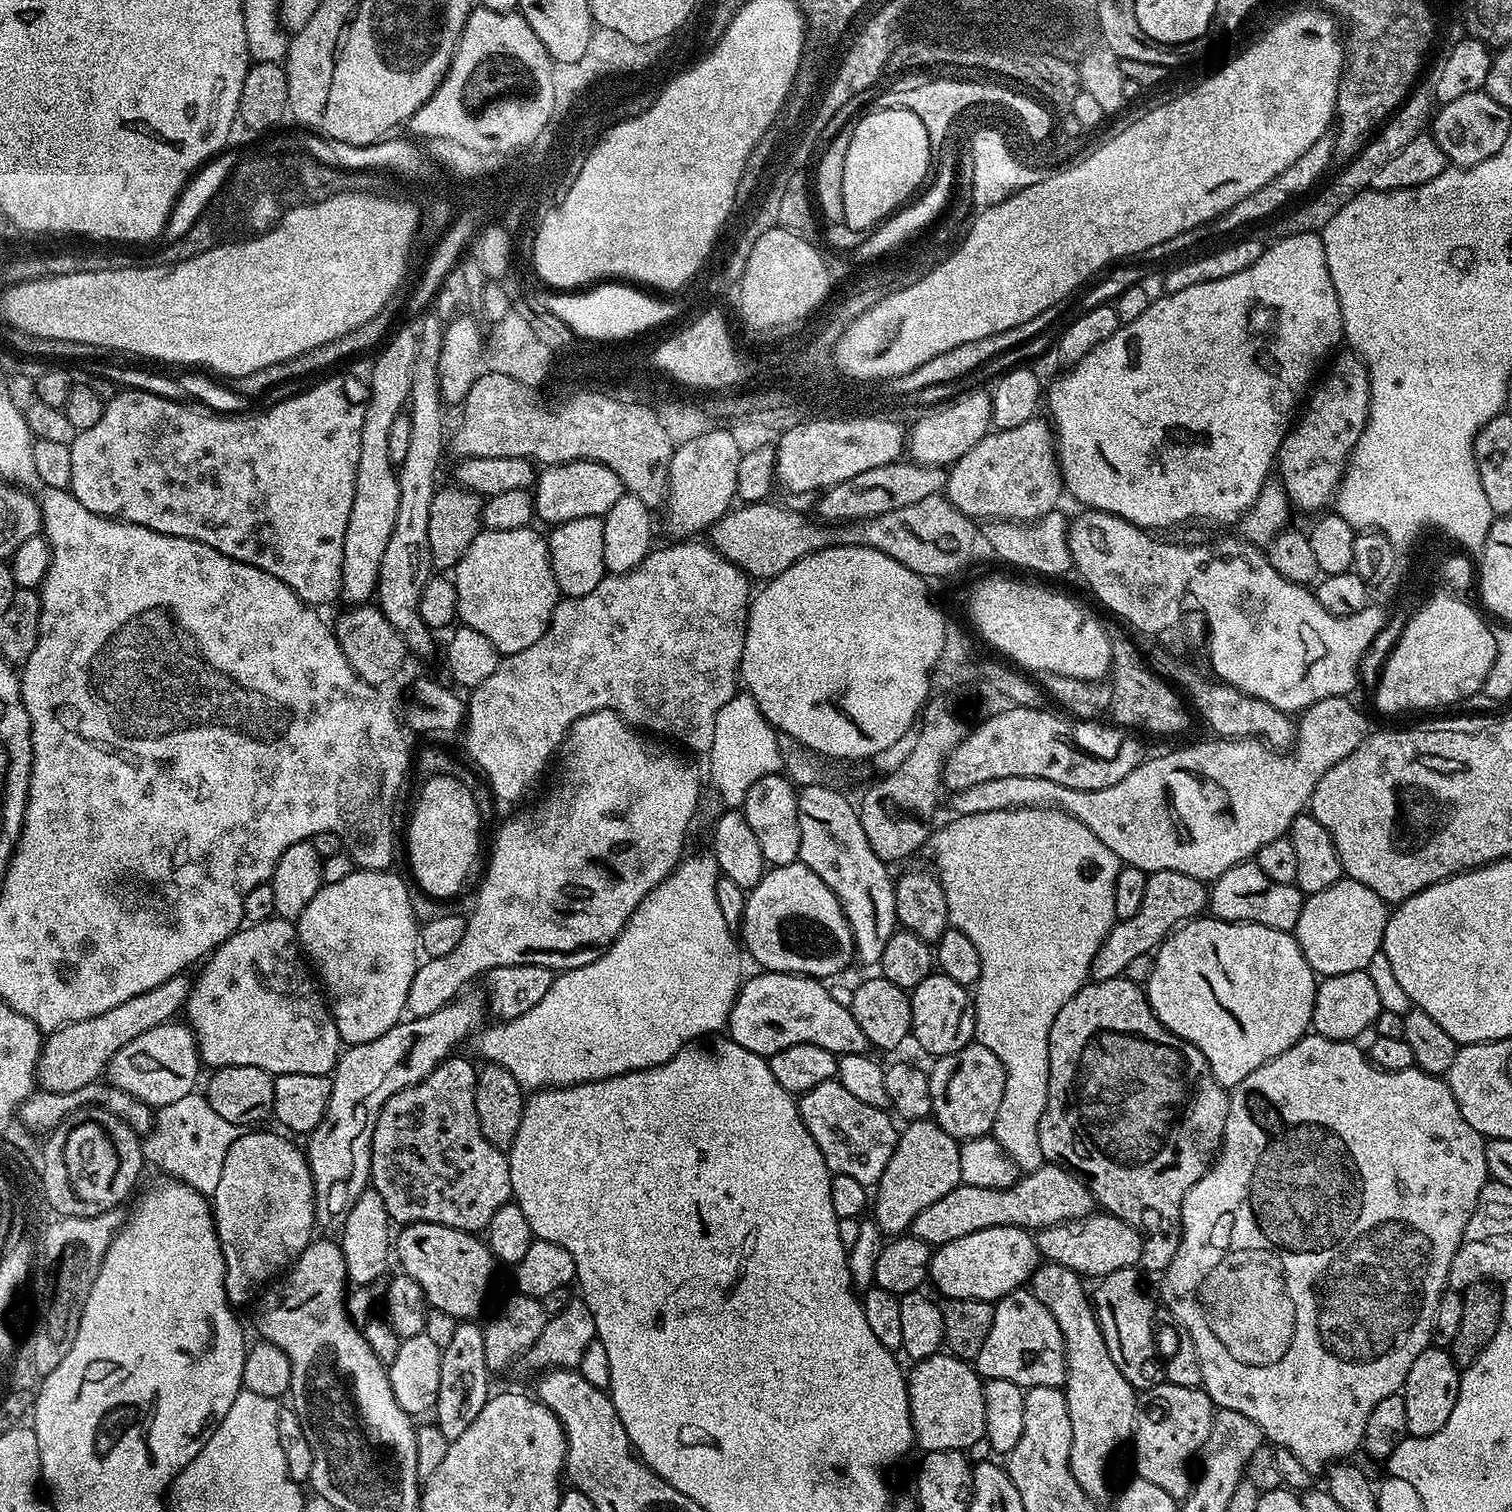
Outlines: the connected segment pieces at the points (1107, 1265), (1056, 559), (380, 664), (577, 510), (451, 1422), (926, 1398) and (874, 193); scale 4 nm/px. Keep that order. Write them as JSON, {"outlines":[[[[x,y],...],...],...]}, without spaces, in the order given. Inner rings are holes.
{"outlines":[[[[1103,1210],[1093,1211],[1091,1216],[1082,1220],[1041,1228],[1035,1233],[1035,1238],[1036,1249],[1047,1263],[1066,1266],[1082,1278],[1103,1278],[1114,1274],[1114,1270],[1139,1265],[1144,1249],[1144,1237],[1135,1228]]],[[[1057,510],[1046,514],[1041,520],[1031,522],[1017,522],[1015,520],[994,520],[985,523],[982,528],[982,540],[992,547],[992,552],[1000,560],[1005,560],[1008,564],[1013,564],[1016,568],[1029,568],[1032,572],[1041,572],[1044,576],[1060,576],[1063,572],[1071,573],[1072,555],[1068,545],[1068,525],[1069,517],[1064,517],[1063,511]]],[[[371,603],[349,607],[334,620],[336,640],[346,654],[346,662],[366,681],[367,684],[384,686],[392,675],[403,669],[406,661],[406,647],[398,630],[386,620],[386,614]]],[[[575,460],[569,464],[550,464],[539,469],[534,485],[534,516],[537,521],[545,520],[548,526],[555,526],[562,522],[570,522],[574,518],[590,518],[591,516],[603,517],[618,502],[620,496],[625,495],[624,484],[604,464],[593,460]]],[[[476,1322],[457,1323],[450,1343],[440,1349],[440,1356],[439,1377],[441,1381],[436,1394],[434,1423],[450,1442],[458,1438],[458,1434],[465,1432],[470,1422],[478,1418],[478,1414],[482,1414],[482,1406],[486,1406],[490,1395],[490,1389],[488,1389],[490,1373],[484,1354],[483,1327]]],[[[937,1354],[915,1361],[907,1373],[912,1435],[924,1452],[969,1450],[984,1440],[986,1406],[984,1386],[969,1361],[951,1354]]],[[[877,107],[868,112],[860,121],[855,121],[850,138],[850,150],[846,150],[846,170],[842,170],[843,224],[858,232],[867,233],[876,228],[885,218],[913,199],[912,191],[928,176],[928,163],[932,164],[930,138],[926,126],[917,114],[908,109]]]]}

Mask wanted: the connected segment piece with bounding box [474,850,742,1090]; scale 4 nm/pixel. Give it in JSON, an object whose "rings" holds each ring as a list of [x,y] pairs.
{"rings":[[[704,850],[697,856],[685,855],[676,865],[676,869],[657,888],[650,890],[650,894],[636,907],[634,914],[628,919],[628,925],[617,934],[616,941],[597,960],[586,966],[561,971],[553,979],[550,990],[546,990],[542,1002],[537,1002],[531,1010],[526,1010],[526,1014],[518,1014],[518,1018],[513,1020],[493,1023],[493,1028],[485,1027],[475,1033],[476,1052],[481,1056],[481,1061],[504,1067],[517,1079],[524,1090],[543,1090],[549,1086],[585,1084],[591,1080],[605,1080],[627,1072],[653,1068],[659,1064],[665,1064],[670,1058],[674,1058],[674,1054],[678,1054],[693,1042],[719,1033],[727,1025],[728,1015],[734,1006],[737,994],[740,993],[742,983],[742,975],[740,976],[742,948],[733,929],[728,928],[722,918],[722,909],[718,907],[718,894],[714,890],[720,876],[720,867],[716,865],[716,857],[711,851]]]}

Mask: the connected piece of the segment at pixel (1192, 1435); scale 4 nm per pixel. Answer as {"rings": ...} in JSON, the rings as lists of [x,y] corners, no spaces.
{"rings":[[[1167,1382],[1155,1384],[1139,1393],[1136,1427],[1130,1444],[1136,1447],[1136,1472],[1139,1479],[1154,1482],[1178,1502],[1192,1491],[1193,1477],[1188,1477],[1188,1463],[1193,1463],[1206,1442],[1212,1425],[1214,1405],[1203,1387],[1174,1386]]]}

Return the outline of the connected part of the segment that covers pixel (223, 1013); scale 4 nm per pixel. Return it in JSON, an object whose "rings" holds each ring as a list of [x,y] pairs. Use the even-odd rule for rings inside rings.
{"rings":[[[271,918],[241,927],[239,932],[218,945],[203,961],[200,970],[200,977],[195,977],[192,993],[188,996],[186,1023],[196,1033],[196,1048],[209,1069],[258,1066],[273,1077],[282,1074],[326,1076],[335,1069],[342,1055],[338,1026],[306,963],[293,921]]]}

